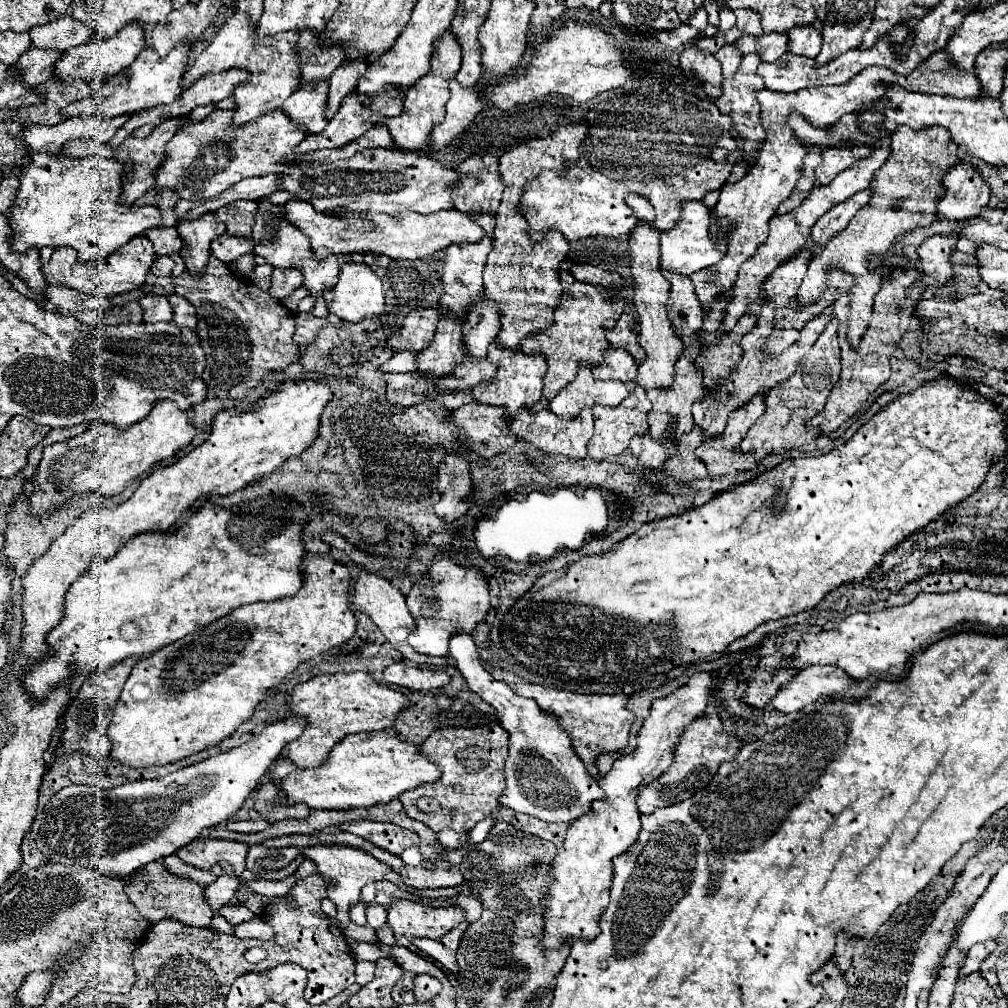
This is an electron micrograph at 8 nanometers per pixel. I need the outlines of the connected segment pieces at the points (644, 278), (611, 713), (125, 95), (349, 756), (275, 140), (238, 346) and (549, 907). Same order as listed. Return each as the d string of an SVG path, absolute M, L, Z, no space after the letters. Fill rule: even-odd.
M630 195L626 199L628 205L636 211L638 219L642 219L642 225L634 229L630 237L630 267L632 267L632 277L634 277L634 305L638 311L638 323L640 323L640 343L646 351L646 359L638 365L638 375L636 375L636 385L642 385L646 391L648 389L664 389L672 385L674 379L674 365L678 357L684 353L682 339L672 331L672 325L666 317L666 301L668 301L668 291L670 291L670 281L662 275L660 269L660 245L658 245L658 231L652 229L650 221L654 221L654 207L638 197Z
M488 665L488 671L496 679L508 683L516 695L532 697L540 705L540 709L556 713L560 717L562 727L572 733L572 745L574 745L578 757L586 763L588 773L592 773L592 777L598 777L598 769L596 769L594 761L600 753L618 751L618 749L624 749L628 745L628 733L632 729L632 723L634 723L634 713L626 709L628 695L624 693L611 694L608 689L609 683L599 683L598 694L582 694L548 689L542 685L532 685L532 683L526 683L522 677L516 677L512 673L504 673L504 669L492 667L492 665Z
M154 49L142 51L134 63L124 69L120 75L110 77L102 85L96 87L94 95L76 103L70 103L62 109L62 115L66 117L82 117L82 115L100 115L106 119L120 117L120 115L132 115L142 109L150 109L156 105L166 105L174 101L178 93L182 93L182 73L188 61L190 49L174 49L174 53L168 53L166 57L158 57Z
M382 729L346 735L332 747L330 757L320 767L296 769L276 785L284 793L282 799L286 801L280 801L284 807L304 803L310 809L354 809L388 803L402 791L432 783L438 777L438 767L420 755L420 747L402 741L392 729Z
M232 109L215 110L204 121L182 127L166 143L164 161L156 169L156 189L170 189L180 199L188 201L210 199L246 177L274 173L278 169L270 167L298 159L294 147L306 137L306 131L290 125L288 117L280 109L266 113L262 119L252 121L252 125L242 125L242 129L230 129L230 121ZM220 133L226 135L220 137Z
M210 257L208 269L202 277L174 277L176 293L186 297L198 315L198 337L206 353L206 369L202 373L204 383L218 399L232 399L242 403L248 393L258 389L266 375L278 371L278 367L290 367L300 359L298 347L292 343L296 327L296 315L288 311L280 301L274 301L270 293L258 289L252 281L230 275L232 271L222 261Z
M695 673L690 681L664 699L654 699L650 715L638 733L638 747L630 755L622 755L614 761L612 769L600 777L600 787L606 793L604 801L592 803L592 813L586 813L582 821L574 821L566 833L562 851L554 857L550 867L550 885L546 897L542 897L540 907L544 913L544 949L562 949L574 939L592 941L598 929L598 917L608 905L610 885L612 885L612 859L624 853L640 833L640 811L636 807L638 789L660 773L664 773L672 763L674 745L686 725L694 717L700 717L706 709L712 681L716 675Z

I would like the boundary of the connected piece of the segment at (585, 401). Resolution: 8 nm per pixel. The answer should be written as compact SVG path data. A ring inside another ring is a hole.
M588 367L578 371L578 377L550 401L550 411L562 421L576 419L584 409L592 409L594 405L618 407L626 399L628 391L624 383L616 381L594 381Z

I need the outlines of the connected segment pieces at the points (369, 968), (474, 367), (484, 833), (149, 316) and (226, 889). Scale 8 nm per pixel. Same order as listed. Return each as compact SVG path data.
M358 961L356 963L356 983L358 985L366 985L374 979L374 971L376 971L376 963L372 961Z
M484 359L484 361L462 361L462 365L458 365L458 369L454 369L454 373L450 373L450 377L444 377L436 383L436 389L470 391L478 383L492 379L494 375L496 375L496 369L494 369L494 365L490 365L488 359Z
M486 817L486 821L480 821L480 823L468 833L468 839L470 839L472 843L480 843L480 841L484 841L484 839L488 837L490 827L492 827L492 817Z
M146 295L140 299L140 305L144 309L144 321L146 323L168 323L172 321L172 309L164 295Z
M226 861L220 865L224 867L224 875L220 875L212 885L206 887L206 901L214 911L224 907L238 891L238 877L234 875L232 867Z

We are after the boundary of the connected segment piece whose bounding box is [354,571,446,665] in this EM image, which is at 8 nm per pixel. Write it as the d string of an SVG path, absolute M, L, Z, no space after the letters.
M360 571L358 575L358 581L356 581L356 589L354 589L354 607L362 613L366 613L374 625L386 635L386 639L394 645L394 649L398 649L406 659L422 665L422 663L428 663L428 665L446 665L446 657L426 657L426 655L420 655L416 653L406 637L410 635L410 631L414 629L414 619L406 607L406 599L404 595L400 593L400 589L396 589L390 581L374 575L374 573L368 573L368 571Z

